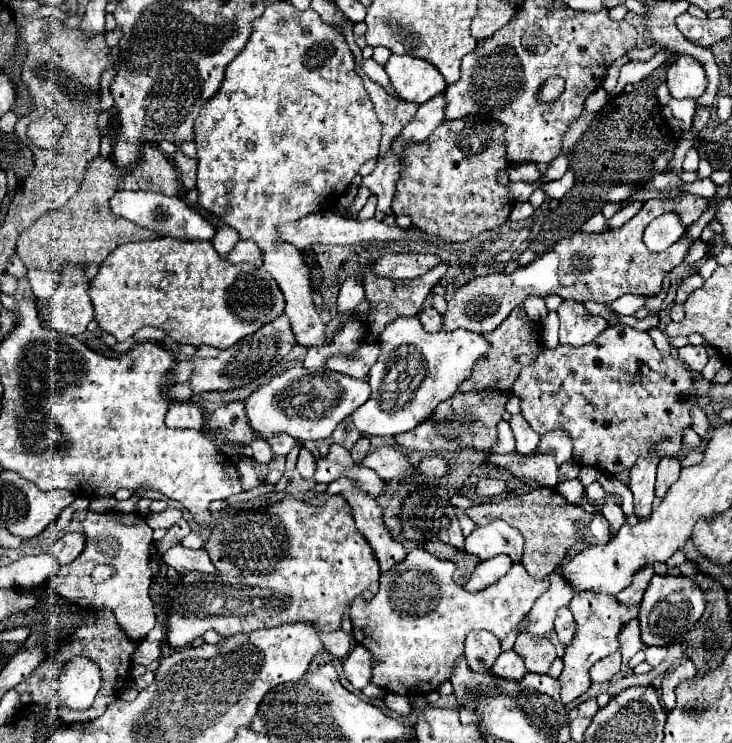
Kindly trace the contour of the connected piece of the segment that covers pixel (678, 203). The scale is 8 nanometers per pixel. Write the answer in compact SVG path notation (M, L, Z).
M684 193L680 199L650 199L620 229L606 229L602 233L576 231L572 237L558 241L550 252L536 257L526 267L518 267L512 273L492 273L486 277L476 277L470 283L458 287L454 297L448 301L448 309L442 315L444 331L454 331L460 327L476 333L490 333L510 315L514 307L522 305L526 295L546 297L554 294L576 303L610 303L626 293L642 297L658 295L662 289L662 275L682 263L692 241L682 237L670 249L652 253L642 243L642 231L650 223L650 219L662 215L664 211L678 213L682 223L688 227L704 213L704 201L704 197L690 193Z

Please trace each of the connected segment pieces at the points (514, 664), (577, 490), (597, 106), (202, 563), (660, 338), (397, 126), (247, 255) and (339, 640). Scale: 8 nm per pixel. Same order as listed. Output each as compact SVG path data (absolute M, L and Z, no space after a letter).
M514 649L502 651L492 667L492 671L496 671L496 675L504 677L504 679L522 679L528 669L524 667L524 659L520 659L520 655Z
M578 479L558 483L556 491L558 491L560 495L564 495L570 503L576 503L576 505L580 505L580 501L582 501L582 497L584 497L584 487L578 483Z
M598 87L595 92L592 92L584 103L584 110L593 115L598 114L598 111L607 103L606 92L602 87Z
M176 545L172 549L168 549L164 555L162 555L164 563L174 567L180 575L186 575L190 571L200 571L200 573L216 573L208 553L204 549L186 549L184 545Z
M652 327L647 330L647 333L652 337L657 349L666 356L670 353L669 342L666 335L658 329L658 327Z
M364 75L364 85L366 91L374 103L376 115L382 121L382 141L380 141L380 156L386 155L386 151L392 149L392 141L400 135L400 131L404 129L404 125L414 117L418 103L408 103L404 99L396 99L392 97L382 85L374 83L372 79L368 79Z
M240 239L234 249L226 255L230 263L244 263L244 261L256 261L262 257L262 251L252 243L252 239Z
M342 629L332 631L332 633L322 633L320 631L320 639L324 643L324 649L330 651L334 657L342 657L350 651L350 635Z

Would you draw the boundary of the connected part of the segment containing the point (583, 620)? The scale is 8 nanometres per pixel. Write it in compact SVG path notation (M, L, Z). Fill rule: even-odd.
M588 591L574 595L574 599L570 601L568 607L576 621L576 635L574 635L572 643L566 647L564 671L560 675L560 697L562 697L564 705L570 705L576 697L580 697L590 687L590 677L588 677L590 667L596 661L608 657L612 651L618 649L618 633L620 633L624 621L636 619L638 611L640 611L638 609L640 605L624 607L612 595L600 595L600 593L588 593ZM568 675L572 675L572 679Z

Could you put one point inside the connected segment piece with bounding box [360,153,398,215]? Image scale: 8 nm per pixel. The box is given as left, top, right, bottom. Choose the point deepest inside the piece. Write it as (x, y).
(382, 181)

